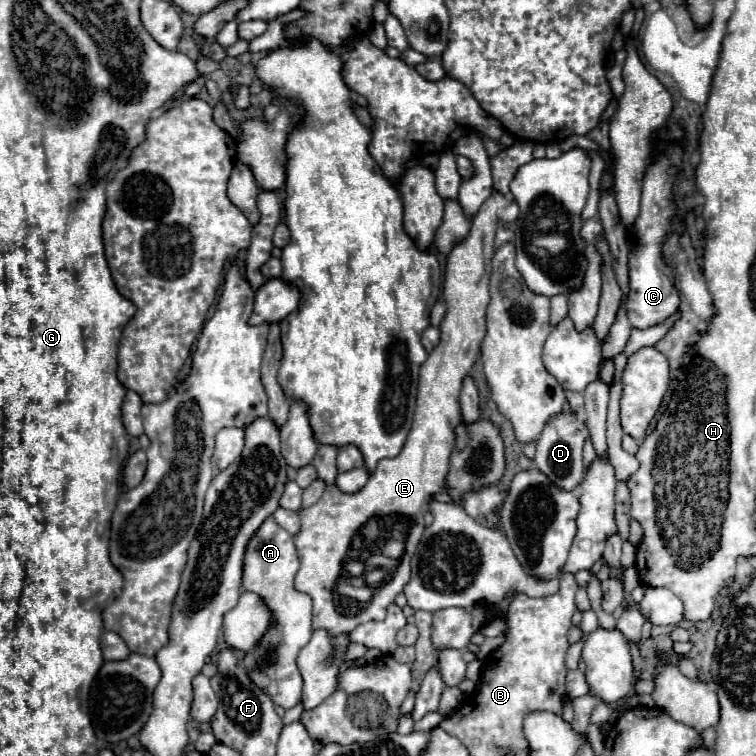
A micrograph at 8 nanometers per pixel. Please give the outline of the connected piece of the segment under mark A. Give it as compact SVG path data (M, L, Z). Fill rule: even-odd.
M267 518L263 526L253 534L247 544L245 564L243 564L243 586L245 590L257 592L271 612L275 614L277 624L259 640L255 650L247 652L245 666L251 680L271 696L271 700L283 708L291 708L301 700L303 680L297 670L295 658L299 650L311 638L311 598L293 588L293 578L299 570L299 558L293 544L293 536L283 530L273 518Z

